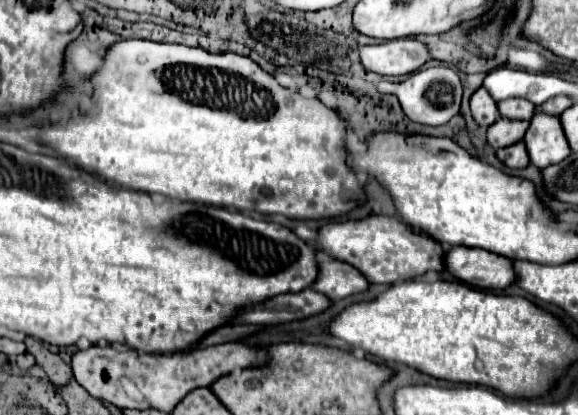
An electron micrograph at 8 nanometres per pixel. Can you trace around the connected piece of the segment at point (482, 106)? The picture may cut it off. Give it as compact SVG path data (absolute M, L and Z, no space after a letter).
M482 86L478 88L472 98L470 98L470 108L472 108L472 116L480 126L490 126L498 120L498 104L496 100L490 96L490 92Z

